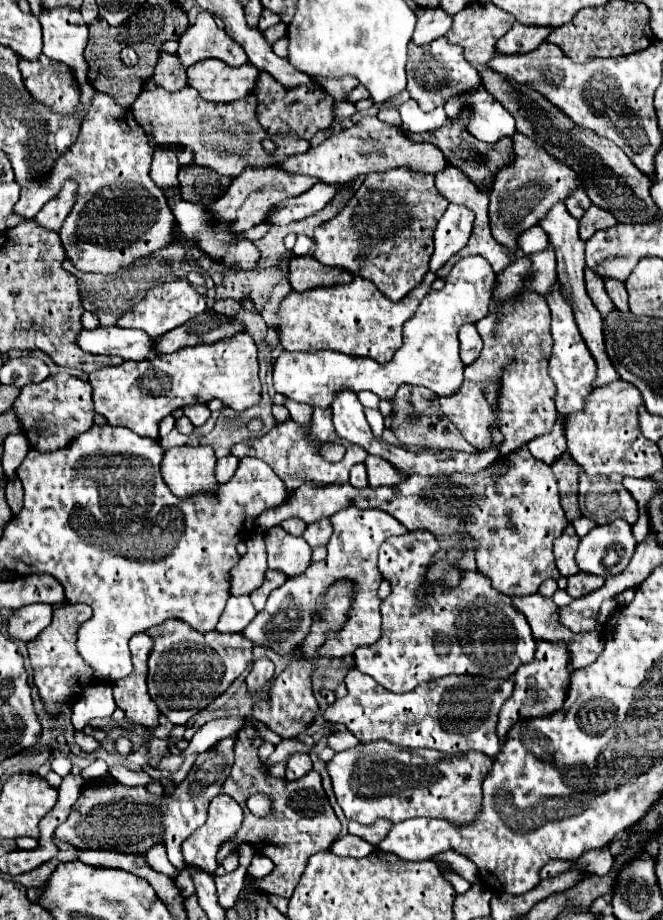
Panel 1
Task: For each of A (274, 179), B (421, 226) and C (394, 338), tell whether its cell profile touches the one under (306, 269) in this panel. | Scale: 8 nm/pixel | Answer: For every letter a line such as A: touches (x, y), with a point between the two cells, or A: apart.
A: apart
B: touches (332, 265)
C: touches (324, 285)

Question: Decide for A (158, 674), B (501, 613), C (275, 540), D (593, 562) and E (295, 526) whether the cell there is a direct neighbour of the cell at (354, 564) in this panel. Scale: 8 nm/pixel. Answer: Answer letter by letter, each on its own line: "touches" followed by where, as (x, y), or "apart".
A: touches (247, 638)
B: touches (380, 634)
C: touches (300, 573)
D: apart
E: apart

